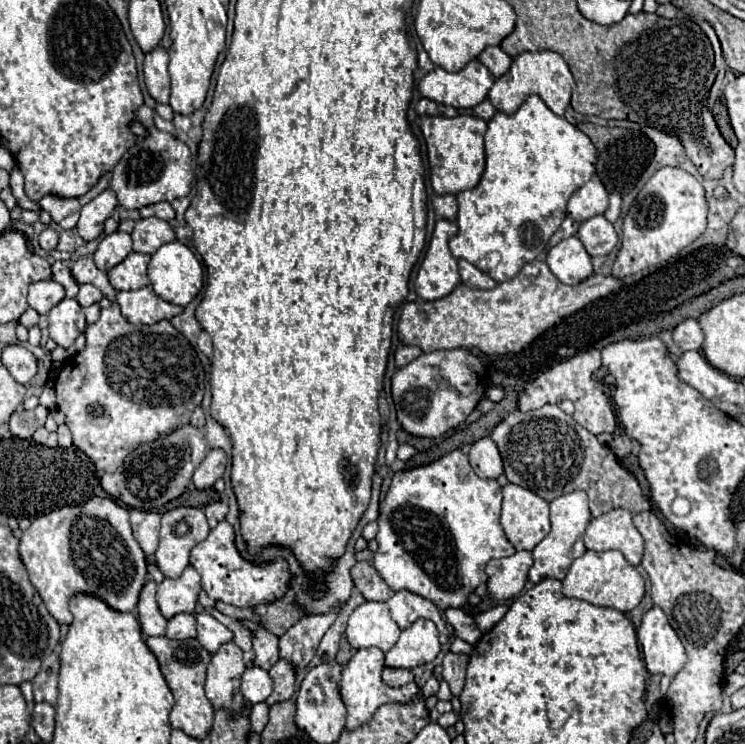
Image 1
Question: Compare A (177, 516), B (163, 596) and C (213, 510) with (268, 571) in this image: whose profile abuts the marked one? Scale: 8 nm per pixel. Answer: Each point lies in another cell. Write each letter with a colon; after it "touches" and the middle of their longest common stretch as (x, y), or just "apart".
A: touches (197, 544)
B: touches (199, 575)
C: touches (217, 524)

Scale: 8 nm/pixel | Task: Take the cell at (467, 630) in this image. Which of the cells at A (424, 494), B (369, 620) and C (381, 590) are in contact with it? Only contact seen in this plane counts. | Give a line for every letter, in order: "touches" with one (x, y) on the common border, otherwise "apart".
A: touches (452, 606)
B: apart
C: apart

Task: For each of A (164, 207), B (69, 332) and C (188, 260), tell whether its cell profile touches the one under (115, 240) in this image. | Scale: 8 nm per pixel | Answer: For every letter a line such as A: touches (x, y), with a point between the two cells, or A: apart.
A: apart
B: apart
C: apart

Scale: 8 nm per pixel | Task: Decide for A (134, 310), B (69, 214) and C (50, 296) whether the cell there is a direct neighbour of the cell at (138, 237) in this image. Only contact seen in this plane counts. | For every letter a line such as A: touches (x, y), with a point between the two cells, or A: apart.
A: apart
B: apart
C: apart

